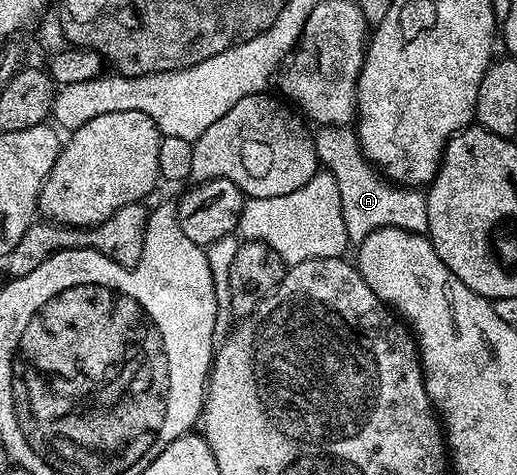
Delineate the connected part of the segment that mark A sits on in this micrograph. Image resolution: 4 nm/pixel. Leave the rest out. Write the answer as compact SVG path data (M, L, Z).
M318 126L312 134L320 166L329 171L331 177L335 177L335 185L339 185L343 225L347 225L347 233L354 244L361 244L373 231L384 227L428 232L426 192L386 178L361 152L356 130L350 126Z

